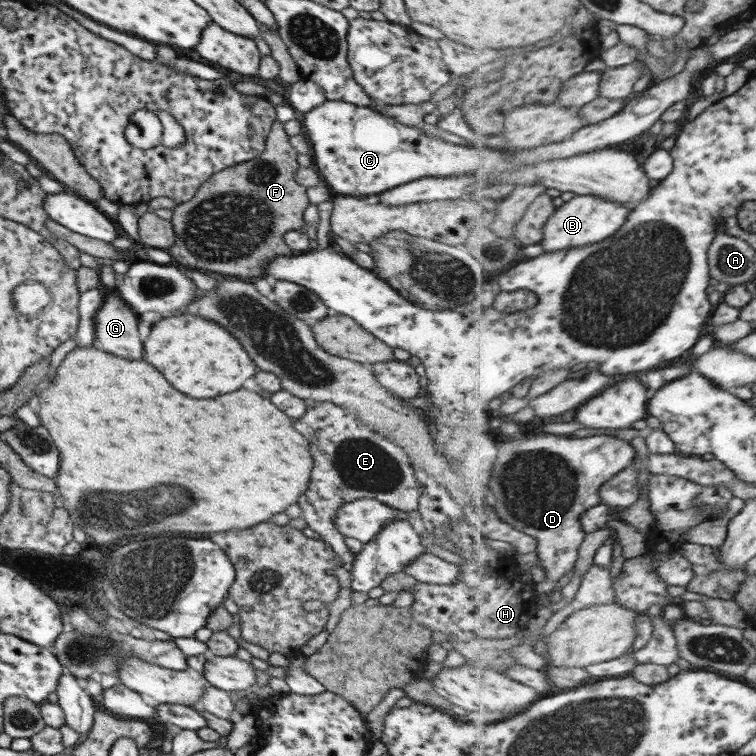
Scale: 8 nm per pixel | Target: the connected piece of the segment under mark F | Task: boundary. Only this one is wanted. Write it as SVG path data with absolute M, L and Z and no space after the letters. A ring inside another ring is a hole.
M276 119L262 154L213 174L188 202L176 205L172 209L171 219L176 240L170 248L165 249L174 263L180 267L250 278L250 276L260 276L262 264L266 264L270 258L280 255L292 256L294 252L286 244L284 234L303 226L304 210L310 204L307 188L300 186L295 180L295 172L300 167L297 155L297 150L290 144L289 136L284 131L284 123Z

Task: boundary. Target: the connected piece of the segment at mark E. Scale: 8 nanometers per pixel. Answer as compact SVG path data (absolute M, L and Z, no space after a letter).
M316 402L302 418L294 422L296 430L304 434L308 441L314 460L308 490L304 490L298 500L302 520L314 533L320 534L323 541L329 543L351 573L355 556L346 547L343 534L336 529L336 512L347 502L368 497L396 508L396 511L410 513L418 508L420 498L415 473L408 456L398 444L392 444L386 435L372 431L356 418L354 412L336 407L332 402Z

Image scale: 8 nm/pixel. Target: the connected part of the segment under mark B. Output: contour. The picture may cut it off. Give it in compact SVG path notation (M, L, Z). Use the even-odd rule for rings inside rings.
M576 195L572 200L564 203L552 215L545 226L545 240L541 244L546 252L594 246L598 242L614 236L624 225L628 225L632 208L596 195Z

